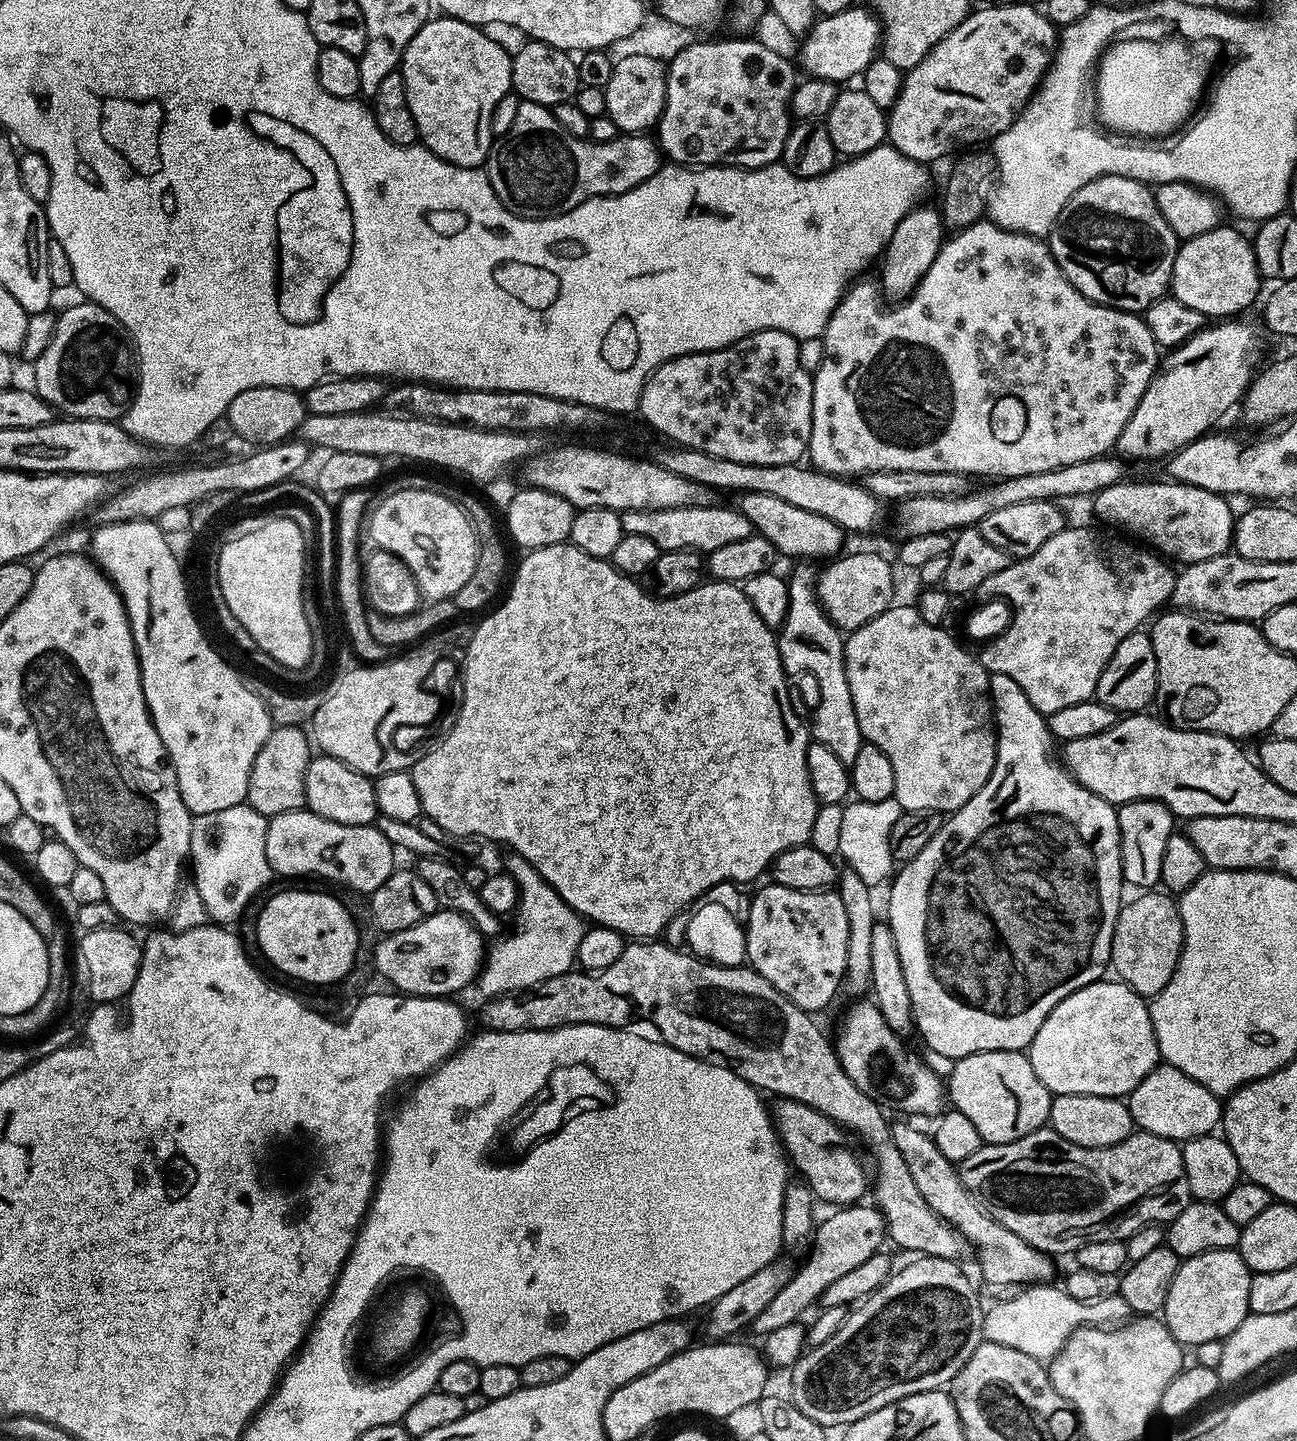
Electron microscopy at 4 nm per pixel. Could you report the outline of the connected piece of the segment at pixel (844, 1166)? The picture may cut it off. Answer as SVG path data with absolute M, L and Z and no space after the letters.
M777 1099L771 1105L772 1122L790 1161L817 1201L831 1206L851 1206L865 1199L870 1188L870 1172L864 1169L858 1153L852 1149L849 1133L826 1114L797 1100Z

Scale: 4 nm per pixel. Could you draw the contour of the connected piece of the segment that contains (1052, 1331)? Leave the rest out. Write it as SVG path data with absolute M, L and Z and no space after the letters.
M1028 1286L1017 1296L990 1307L984 1313L984 1340L990 1344L1010 1346L1030 1354L1041 1362L1051 1361L1062 1350L1066 1338L1085 1326L1120 1326L1129 1319L1126 1302L1118 1294L1104 1296L1097 1304L1083 1304L1068 1292L1053 1286Z

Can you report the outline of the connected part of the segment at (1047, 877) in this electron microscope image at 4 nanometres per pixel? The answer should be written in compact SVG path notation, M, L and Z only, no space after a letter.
M1006 674L989 675L988 692L992 695L992 715L996 722L994 770L982 790L978 790L978 794L974 794L966 806L951 813L941 823L938 834L934 834L924 849L901 867L904 869L900 873L895 873L891 881L892 889L888 892L886 922L894 934L898 958L902 958L902 974L906 974L906 986L910 990L915 1031L920 1031L930 1051L945 1056L948 1062L979 1052L1018 1052L1027 1049L1034 1034L1038 1034L1042 1022L1046 1022L1050 1010L1054 1010L1062 998L1101 979L1105 975L1104 967L1107 969L1112 959L1114 926L1122 907L1120 888L1125 887L1116 808L1098 798L1098 794L1086 790L1086 786L1078 783L1057 757L1056 760L1052 757L1054 741L1045 713L1037 710L1034 702L1026 698L1022 686L1018 686L1014 678L1006 678Z

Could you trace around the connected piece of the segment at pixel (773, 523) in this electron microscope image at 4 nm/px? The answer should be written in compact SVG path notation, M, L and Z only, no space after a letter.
M742 492L735 497L734 507L743 516L750 518L753 533L762 538L766 538L772 543L781 557L800 556L796 558L812 558L808 556L828 556L824 558L832 558L841 551L839 548L843 546L844 539L846 539L844 529L839 528L834 522L830 522L830 518L822 518L818 514L810 514L810 510L798 510L798 506L790 506L790 502L782 502L782 498L774 498L774 494Z

